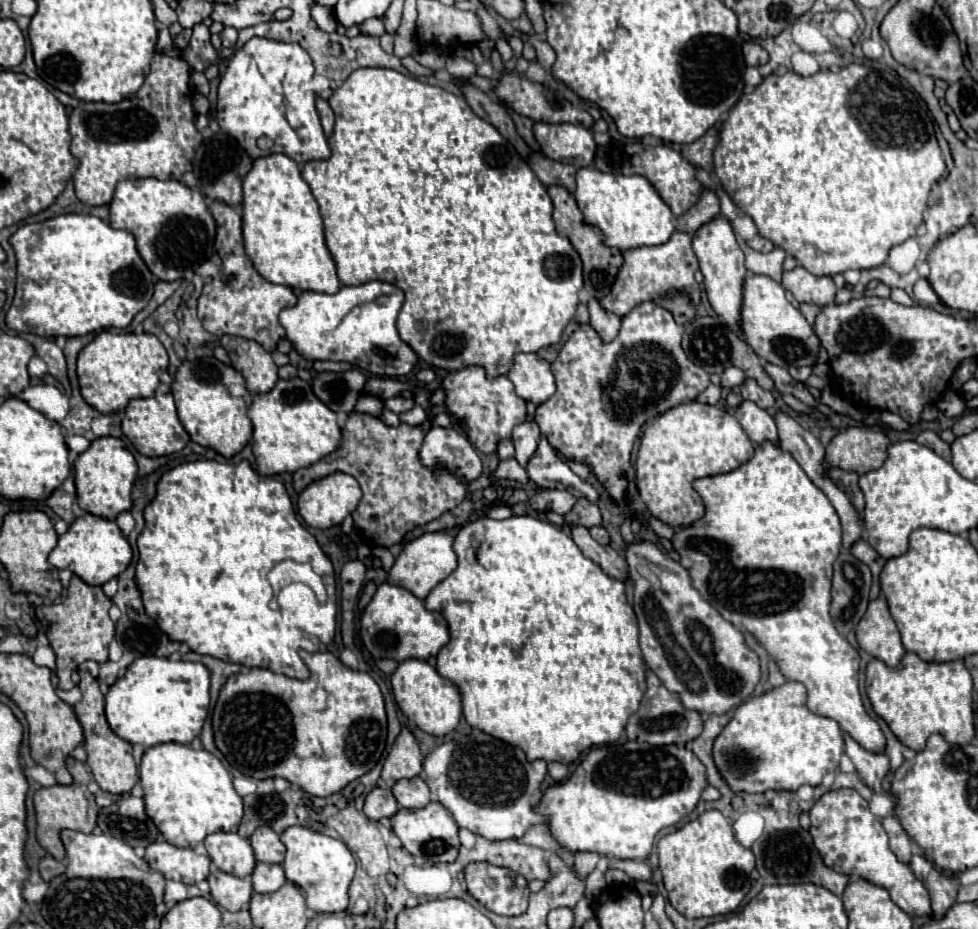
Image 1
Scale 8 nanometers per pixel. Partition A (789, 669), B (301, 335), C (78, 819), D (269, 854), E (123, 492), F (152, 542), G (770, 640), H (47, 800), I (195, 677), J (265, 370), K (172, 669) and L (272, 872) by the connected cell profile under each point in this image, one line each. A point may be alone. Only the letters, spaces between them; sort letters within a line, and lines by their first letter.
A G
B
C H
D
E
F
I K
J
L

